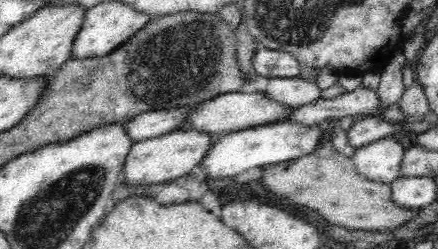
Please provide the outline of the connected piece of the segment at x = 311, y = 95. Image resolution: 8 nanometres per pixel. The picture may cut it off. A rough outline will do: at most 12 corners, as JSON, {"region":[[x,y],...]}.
{"region":[[271,78],[266,97],[290,108],[320,96],[315,81]]}

